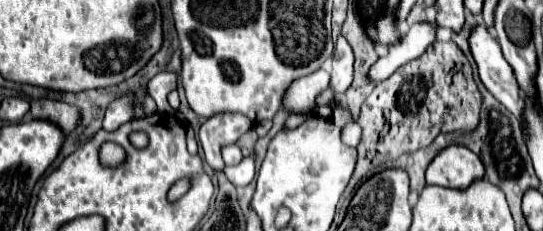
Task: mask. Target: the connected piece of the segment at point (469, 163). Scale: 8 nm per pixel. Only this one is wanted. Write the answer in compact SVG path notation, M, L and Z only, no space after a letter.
M449 146L437 154L427 168L427 184L455 190L469 188L475 180L485 176L483 162L465 146Z

